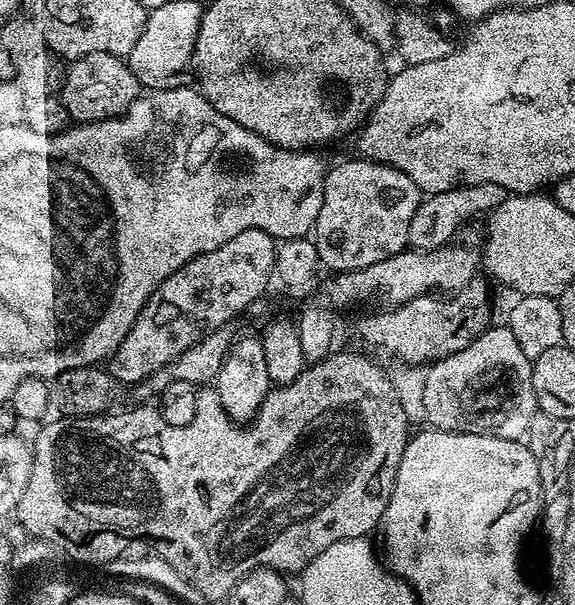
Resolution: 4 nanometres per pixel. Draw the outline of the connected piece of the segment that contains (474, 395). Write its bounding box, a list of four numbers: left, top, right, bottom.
[425,325,539,439]

